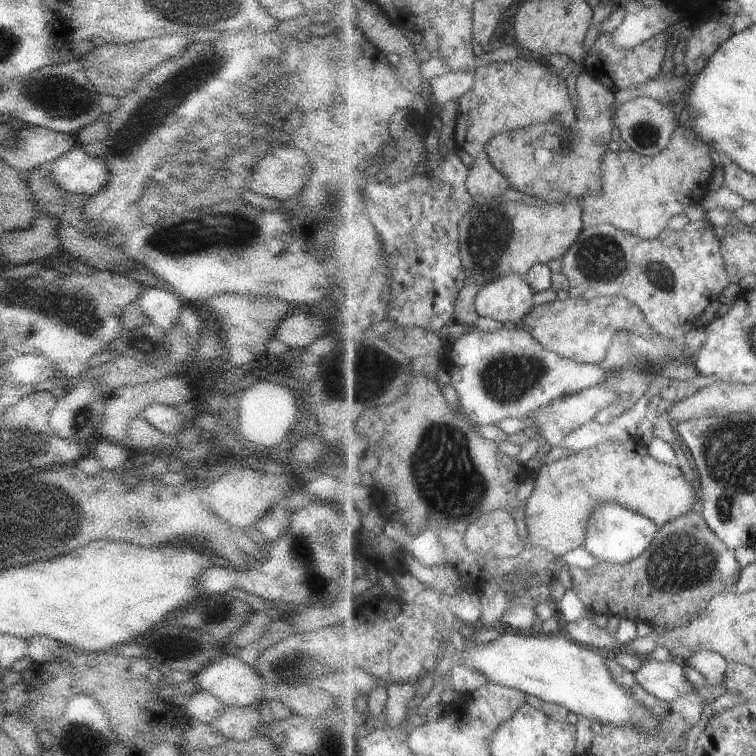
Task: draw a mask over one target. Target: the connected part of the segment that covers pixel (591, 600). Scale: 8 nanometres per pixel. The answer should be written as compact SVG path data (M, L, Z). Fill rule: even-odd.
M688 512L672 524L665 524L658 534L658 540L654 540L653 546L640 558L629 563L600 561L598 566L590 570L570 568L570 574L573 588L592 613L627 618L635 622L649 622L657 627L678 626L684 618L700 614L702 610L709 608L708 604L716 596L726 591L734 591L742 569L740 562L736 560L736 549L730 548L717 532L710 528L706 517L702 513Z

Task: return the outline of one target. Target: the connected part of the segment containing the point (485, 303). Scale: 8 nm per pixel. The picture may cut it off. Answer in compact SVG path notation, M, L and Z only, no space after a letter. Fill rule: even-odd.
M507 274L480 289L476 308L481 316L521 326L526 316L537 307L534 302L536 292L523 275Z

